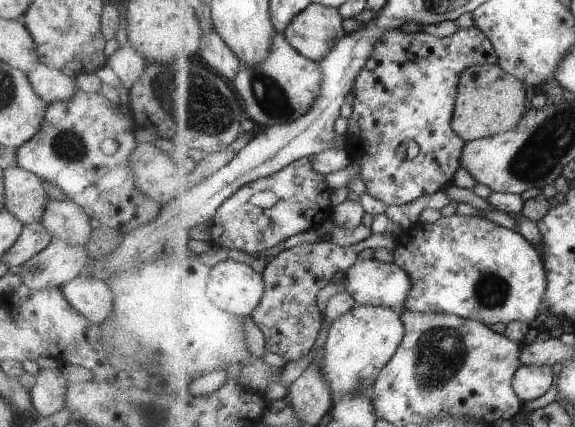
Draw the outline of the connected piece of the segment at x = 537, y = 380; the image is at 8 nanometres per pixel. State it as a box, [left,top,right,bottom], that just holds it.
[513,365,558,403]

